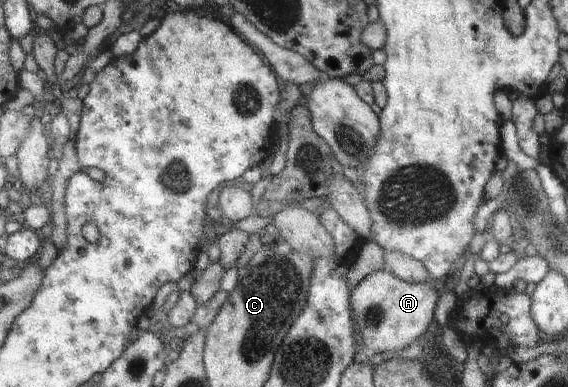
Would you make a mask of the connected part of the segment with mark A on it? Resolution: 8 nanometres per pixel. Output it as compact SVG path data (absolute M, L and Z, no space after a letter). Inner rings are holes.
M377 270L365 276L353 288L353 316L356 317L357 334L361 336L364 349L369 346L375 353L403 350L409 342L417 340L433 320L435 302L439 296L434 283L433 278L423 282L405 282L389 270Z

